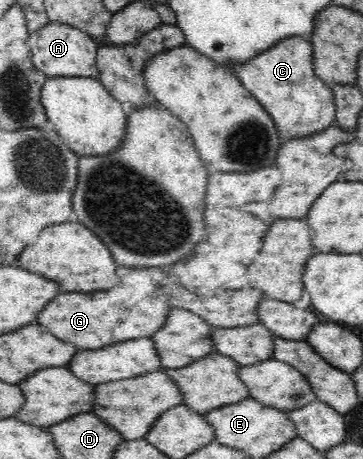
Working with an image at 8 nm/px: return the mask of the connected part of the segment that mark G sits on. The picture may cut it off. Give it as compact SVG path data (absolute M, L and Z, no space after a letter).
M171 265L154 268L120 268L120 284L103 291L68 292L54 296L38 316L41 324L60 340L78 349L94 350L127 340L150 337L172 310L170 298L175 290L166 286L165 276Z

